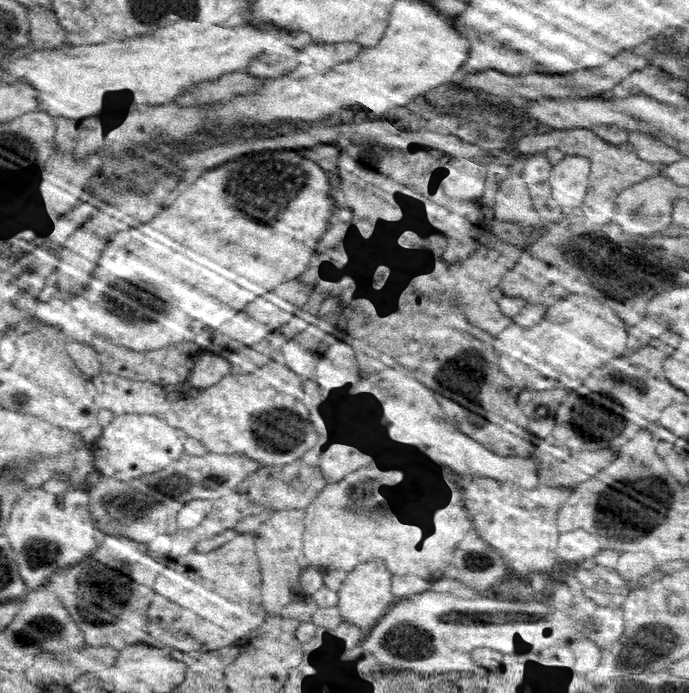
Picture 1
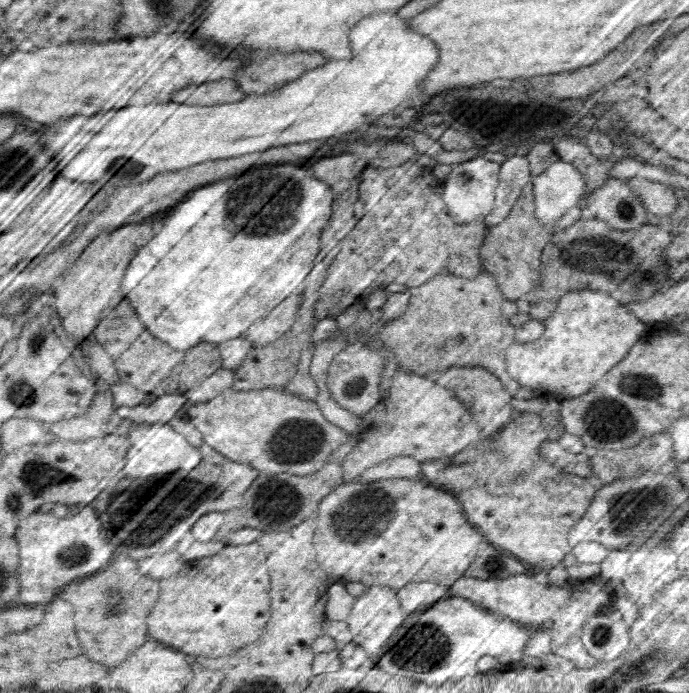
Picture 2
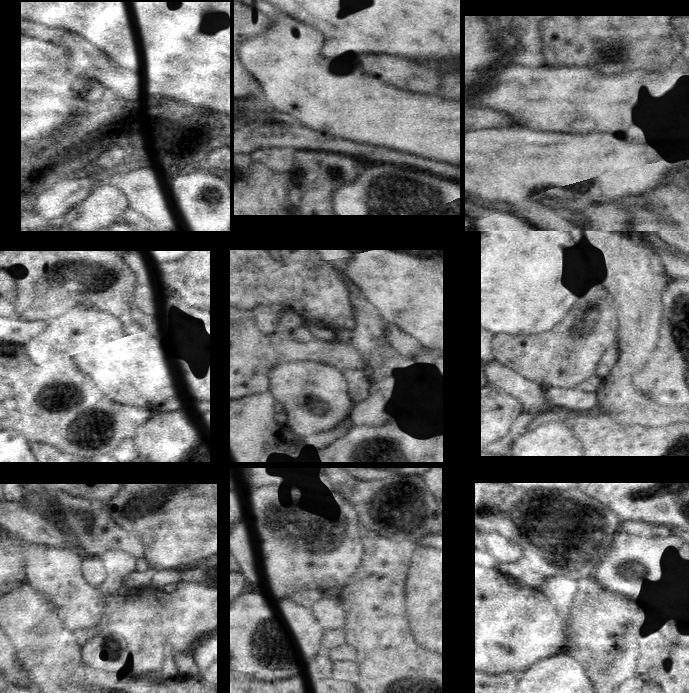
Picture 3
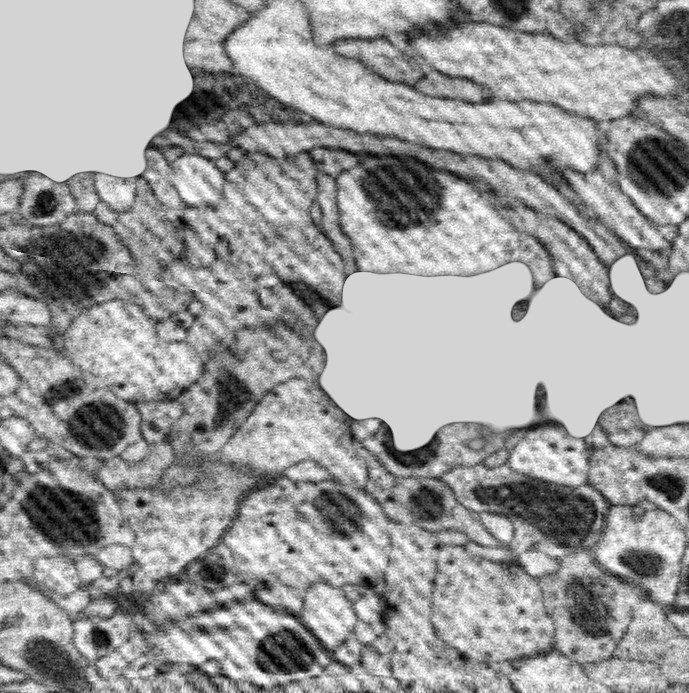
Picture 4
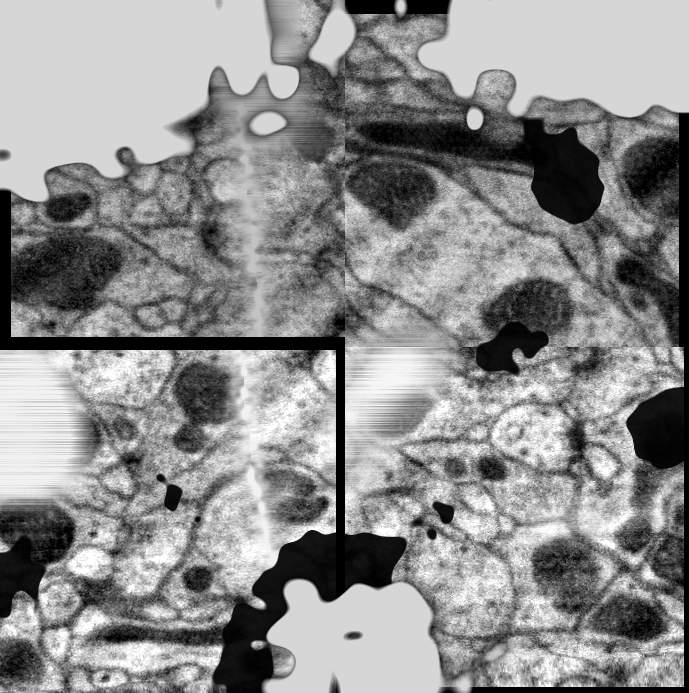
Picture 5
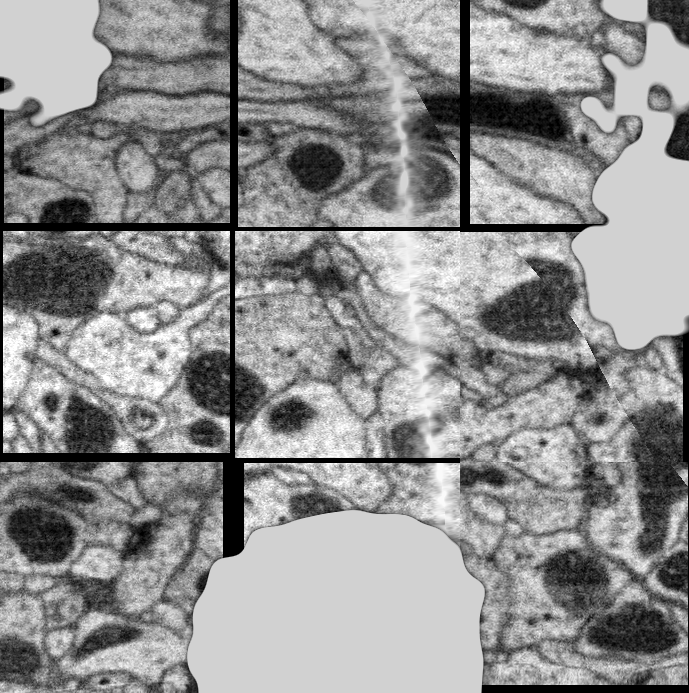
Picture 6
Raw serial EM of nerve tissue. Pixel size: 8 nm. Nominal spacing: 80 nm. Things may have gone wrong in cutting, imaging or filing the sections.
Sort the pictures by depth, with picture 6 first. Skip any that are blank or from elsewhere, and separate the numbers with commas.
6, 5, 1, 4, 2, 3

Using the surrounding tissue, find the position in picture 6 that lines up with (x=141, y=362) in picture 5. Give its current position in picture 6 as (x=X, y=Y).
(x=158, y=356)

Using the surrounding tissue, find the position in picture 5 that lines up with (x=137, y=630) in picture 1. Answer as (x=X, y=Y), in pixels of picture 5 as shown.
(x=532, y=617)

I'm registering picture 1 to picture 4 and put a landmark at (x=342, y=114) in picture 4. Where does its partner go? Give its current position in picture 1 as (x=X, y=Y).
(x=317, y=113)

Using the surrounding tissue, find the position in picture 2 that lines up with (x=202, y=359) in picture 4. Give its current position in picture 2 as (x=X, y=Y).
(x=503, y=355)

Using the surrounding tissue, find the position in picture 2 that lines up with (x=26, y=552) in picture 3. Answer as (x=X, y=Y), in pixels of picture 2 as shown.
(x=679, y=542)

